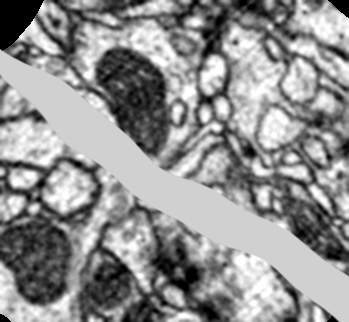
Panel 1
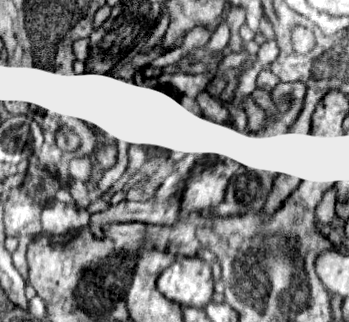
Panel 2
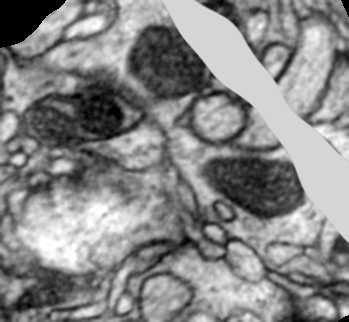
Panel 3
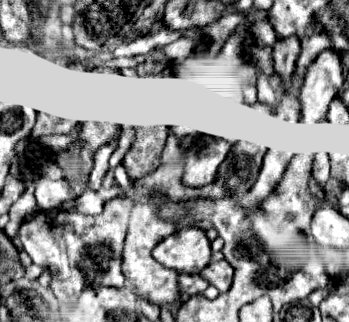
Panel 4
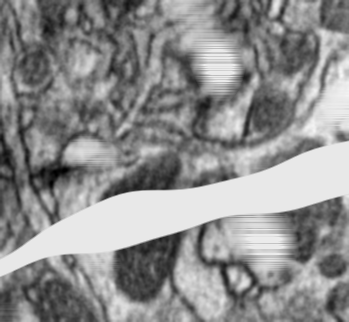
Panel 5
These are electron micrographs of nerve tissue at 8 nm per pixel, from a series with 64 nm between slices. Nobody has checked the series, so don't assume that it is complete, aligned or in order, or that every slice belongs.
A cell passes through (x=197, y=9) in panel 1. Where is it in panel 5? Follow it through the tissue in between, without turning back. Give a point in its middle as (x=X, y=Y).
(x=50, y=202)

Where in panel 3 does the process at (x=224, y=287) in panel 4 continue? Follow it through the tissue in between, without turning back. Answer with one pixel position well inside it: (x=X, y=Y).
(x=255, y=24)

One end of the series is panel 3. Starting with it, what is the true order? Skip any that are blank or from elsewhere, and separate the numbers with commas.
3, 1, 5, 2, 4

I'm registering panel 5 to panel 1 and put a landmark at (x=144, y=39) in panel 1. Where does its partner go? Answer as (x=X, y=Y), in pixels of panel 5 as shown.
(x=97, y=270)

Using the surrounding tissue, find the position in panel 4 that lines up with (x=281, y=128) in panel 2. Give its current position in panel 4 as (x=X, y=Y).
(x=272, y=101)

